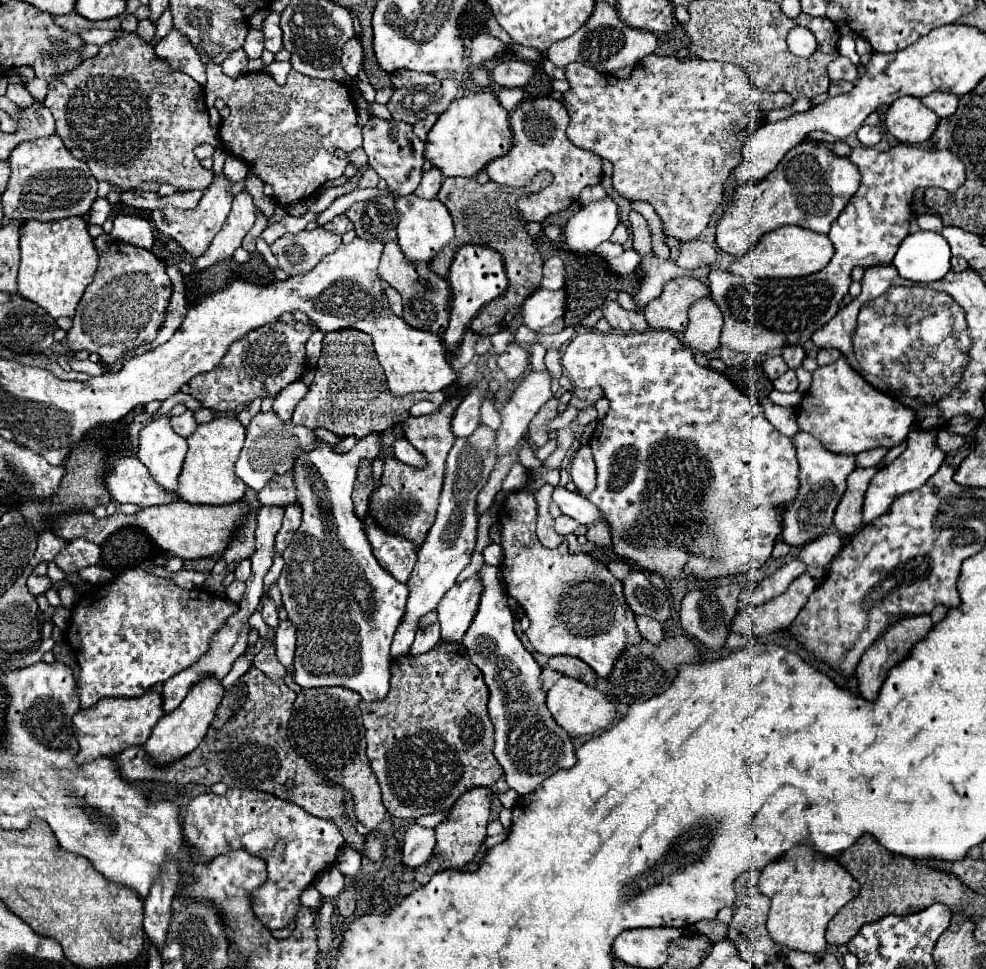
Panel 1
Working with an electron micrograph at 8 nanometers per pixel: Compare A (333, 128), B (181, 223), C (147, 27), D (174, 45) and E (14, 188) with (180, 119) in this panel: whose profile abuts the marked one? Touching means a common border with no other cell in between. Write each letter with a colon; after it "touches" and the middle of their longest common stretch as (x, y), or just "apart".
A: touches (204, 97)
B: touches (209, 182)
C: touches (140, 38)
D: touches (175, 68)
E: touches (76, 157)

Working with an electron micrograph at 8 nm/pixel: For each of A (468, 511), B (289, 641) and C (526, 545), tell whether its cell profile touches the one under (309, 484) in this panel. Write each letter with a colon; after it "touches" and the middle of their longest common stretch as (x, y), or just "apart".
A: touches (399, 621)
B: touches (296, 642)
C: apart

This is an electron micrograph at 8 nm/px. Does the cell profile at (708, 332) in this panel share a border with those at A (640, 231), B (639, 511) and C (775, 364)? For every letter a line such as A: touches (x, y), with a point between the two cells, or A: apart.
A: apart
B: touches (687, 345)
C: apart

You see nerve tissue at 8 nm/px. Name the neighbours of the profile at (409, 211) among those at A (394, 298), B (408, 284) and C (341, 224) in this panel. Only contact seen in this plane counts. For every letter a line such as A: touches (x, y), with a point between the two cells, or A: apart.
A: apart
B: touches (407, 258)
C: apart

